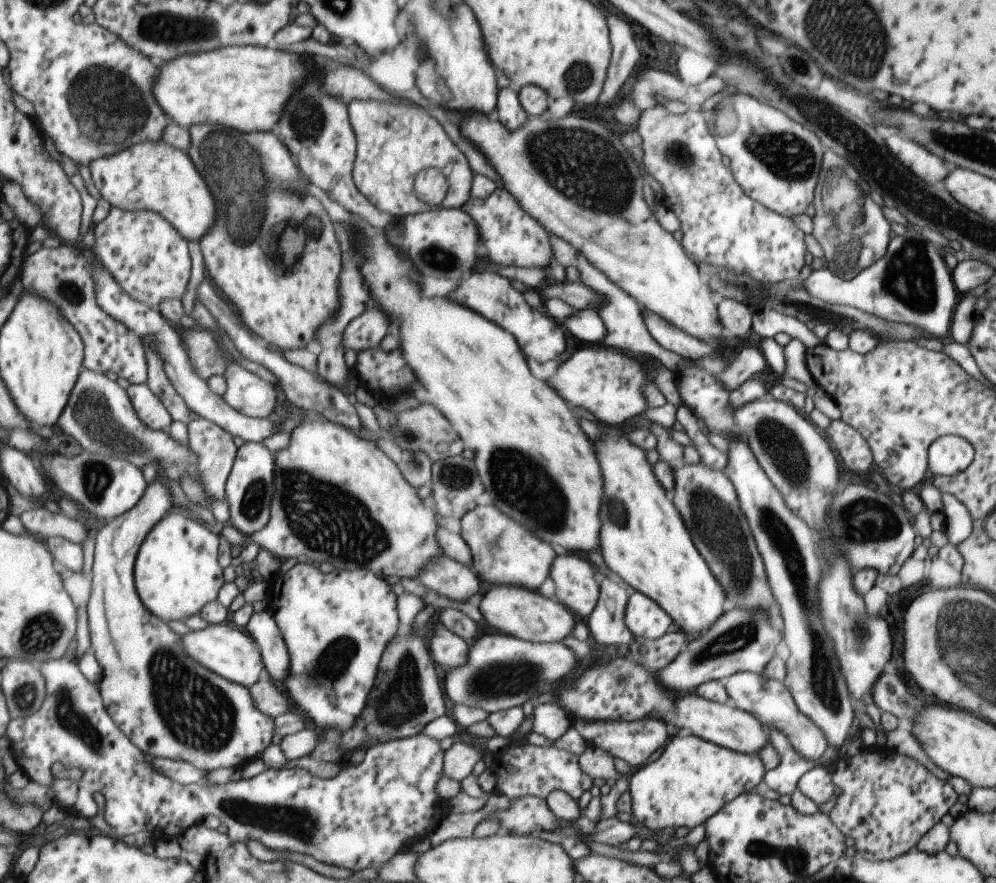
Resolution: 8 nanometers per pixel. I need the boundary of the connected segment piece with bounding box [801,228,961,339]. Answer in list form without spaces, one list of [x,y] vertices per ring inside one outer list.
[[[915,228],[892,238],[886,254],[852,280],[838,278],[825,267],[812,271],[807,279],[801,281],[812,298],[828,304],[854,307],[890,322],[910,324],[936,339],[944,338],[950,332],[953,312],[961,297],[951,271],[940,256],[937,243],[927,240]]]

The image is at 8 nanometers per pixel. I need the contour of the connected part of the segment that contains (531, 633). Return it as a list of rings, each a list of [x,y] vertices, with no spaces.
[[[512,585],[486,587],[479,596],[479,608],[488,624],[498,632],[504,632],[531,643],[560,642],[572,632],[574,616],[564,608],[561,601],[544,598],[530,589]]]

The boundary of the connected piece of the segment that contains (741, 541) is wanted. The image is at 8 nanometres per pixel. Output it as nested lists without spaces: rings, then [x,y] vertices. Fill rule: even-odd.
[[[698,462],[674,469],[674,482],[675,495],[671,499],[716,580],[726,584],[728,602],[744,608],[770,608],[774,598],[766,582],[764,562],[746,522],[745,512],[742,512],[733,481],[725,472]]]

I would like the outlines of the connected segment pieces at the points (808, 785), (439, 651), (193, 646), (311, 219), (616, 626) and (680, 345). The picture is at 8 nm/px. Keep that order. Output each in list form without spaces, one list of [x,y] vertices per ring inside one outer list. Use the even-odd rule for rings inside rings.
[[[814,767],[803,774],[798,781],[797,788],[810,798],[822,810],[822,804],[836,792],[832,784],[833,776],[826,768]]]
[[[440,620],[434,624],[434,635],[430,640],[430,652],[444,672],[454,670],[468,662],[468,643],[458,634],[446,628]]]
[[[222,623],[211,625],[201,631],[192,631],[184,635],[182,644],[186,644],[186,652],[190,652],[200,664],[204,664],[220,676],[250,689],[260,682],[260,676],[262,676],[264,668],[267,668],[264,664],[265,655],[260,652],[256,639],[232,624]]]
[[[197,124],[190,129],[193,138],[191,156],[206,176],[205,179],[210,180],[210,188],[214,184],[214,194],[222,206],[218,224],[201,240],[207,272],[238,308],[244,318],[243,324],[254,330],[260,338],[268,340],[271,347],[280,346],[279,349],[285,351],[308,346],[312,340],[318,340],[318,328],[332,320],[340,308],[338,288],[342,274],[342,246],[336,236],[336,226],[330,212],[326,210],[324,202],[310,192],[300,168],[294,162],[294,152],[290,152],[290,148],[274,132],[256,132],[244,138],[244,134],[238,136],[236,130],[222,124]],[[294,222],[302,222],[306,228],[310,228],[308,250],[296,264],[288,260],[282,248],[284,234]]]
[[[603,577],[601,600],[588,618],[588,630],[602,646],[626,646],[634,639],[624,617],[629,597],[626,590]]]
[[[642,308],[642,316],[644,316],[644,324],[648,328],[648,332],[652,334],[652,338],[670,352],[680,354],[682,358],[702,358],[708,352],[712,352],[710,344],[698,342],[694,336],[678,330],[676,326],[672,326],[670,322],[666,322],[664,318],[660,318],[656,312]]]

